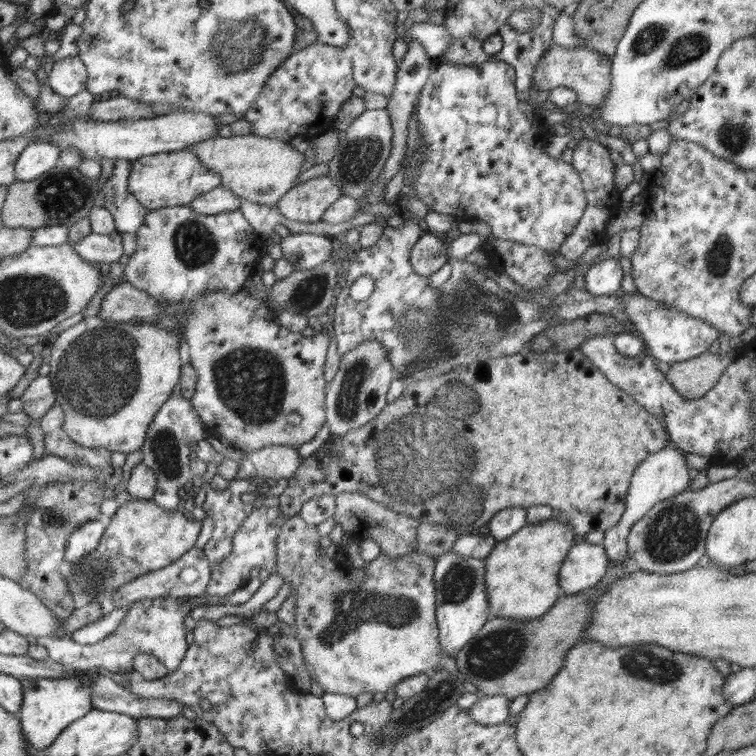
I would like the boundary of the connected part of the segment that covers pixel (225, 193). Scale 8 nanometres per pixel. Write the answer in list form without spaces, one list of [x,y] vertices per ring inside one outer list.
[[[220,184],[211,191],[197,196],[188,206],[194,212],[208,216],[220,214],[221,212],[239,210],[240,201],[239,197]]]

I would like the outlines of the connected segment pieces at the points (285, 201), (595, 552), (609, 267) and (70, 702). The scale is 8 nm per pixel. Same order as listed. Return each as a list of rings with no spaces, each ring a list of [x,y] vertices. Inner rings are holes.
[[[321,175],[292,187],[275,206],[294,222],[318,222],[324,211],[343,194],[340,185],[328,175]]]
[[[586,541],[574,544],[559,570],[562,595],[576,595],[595,587],[606,574],[609,564],[610,560],[601,544]]]
[[[614,257],[592,265],[584,274],[585,290],[596,296],[610,296],[621,292],[624,271]]]
[[[76,675],[52,678],[23,678],[22,706],[18,712],[23,736],[34,751],[43,752],[54,739],[75,720],[93,709],[91,690]]]

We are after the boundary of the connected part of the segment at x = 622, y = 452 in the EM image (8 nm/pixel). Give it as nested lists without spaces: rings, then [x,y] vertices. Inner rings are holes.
[[[524,348],[522,352],[514,355],[506,355],[498,358],[484,358],[482,360],[476,360],[471,364],[462,364],[456,366],[456,368],[452,368],[450,372],[438,375],[436,377],[430,377],[429,379],[418,380],[410,385],[406,385],[404,392],[402,395],[396,400],[392,402],[392,404],[387,404],[387,406],[375,416],[370,422],[366,425],[362,426],[362,428],[355,429],[354,431],[348,432],[346,437],[334,437],[331,435],[329,440],[324,443],[318,451],[316,451],[312,456],[306,458],[300,467],[296,469],[296,472],[292,477],[289,478],[289,486],[286,487],[283,494],[279,496],[279,506],[282,514],[288,517],[296,516],[299,514],[302,506],[310,499],[314,499],[315,497],[320,497],[323,495],[331,495],[338,496],[340,492],[359,492],[363,496],[370,498],[370,500],[378,502],[380,504],[384,504],[389,511],[394,511],[400,513],[401,515],[408,515],[412,518],[418,520],[419,523],[430,523],[430,524],[441,524],[451,528],[452,530],[458,531],[461,535],[466,534],[466,532],[476,532],[480,526],[484,526],[487,522],[498,512],[502,510],[506,510],[508,508],[516,508],[522,507],[524,509],[530,508],[536,505],[546,505],[550,506],[553,509],[561,510],[562,519],[566,520],[566,522],[570,523],[570,526],[573,528],[573,531],[578,536],[585,536],[588,532],[592,532],[598,530],[598,532],[605,532],[611,526],[614,526],[619,522],[620,518],[622,518],[622,513],[626,508],[626,498],[629,492],[629,481],[632,478],[632,473],[634,469],[648,456],[652,453],[658,452],[661,448],[664,448],[670,445],[669,439],[667,438],[667,432],[665,430],[664,423],[660,423],[660,420],[656,415],[653,415],[651,412],[648,412],[642,405],[637,404],[636,400],[632,399],[632,396],[628,396],[624,390],[620,390],[620,388],[614,386],[608,382],[608,380],[604,377],[604,374],[596,368],[596,365],[592,364],[590,360],[587,360],[587,356],[580,350],[567,350],[566,352],[538,352],[534,350],[530,350],[528,348]]]

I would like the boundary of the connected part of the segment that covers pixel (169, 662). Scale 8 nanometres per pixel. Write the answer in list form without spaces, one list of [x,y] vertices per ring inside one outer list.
[[[158,597],[155,599],[142,599],[132,603],[120,622],[119,627],[114,630],[108,638],[97,644],[77,644],[69,638],[36,638],[36,642],[44,646],[49,657],[63,664],[66,668],[78,671],[90,671],[92,668],[106,668],[109,671],[120,673],[132,669],[134,657],[139,652],[149,652],[165,664],[170,671],[175,671],[182,662],[188,642],[184,623],[185,618],[191,614],[191,608],[179,599],[173,597]]]

